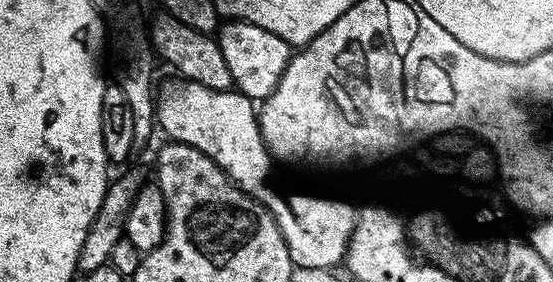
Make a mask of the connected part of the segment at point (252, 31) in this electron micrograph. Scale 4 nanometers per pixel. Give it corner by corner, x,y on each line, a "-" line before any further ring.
236,18
219,25
216,39
232,74
233,87
239,94
264,100
276,88
276,84
280,84
280,76
284,68
288,68
292,57
292,47
280,40
276,32
268,32
256,24

